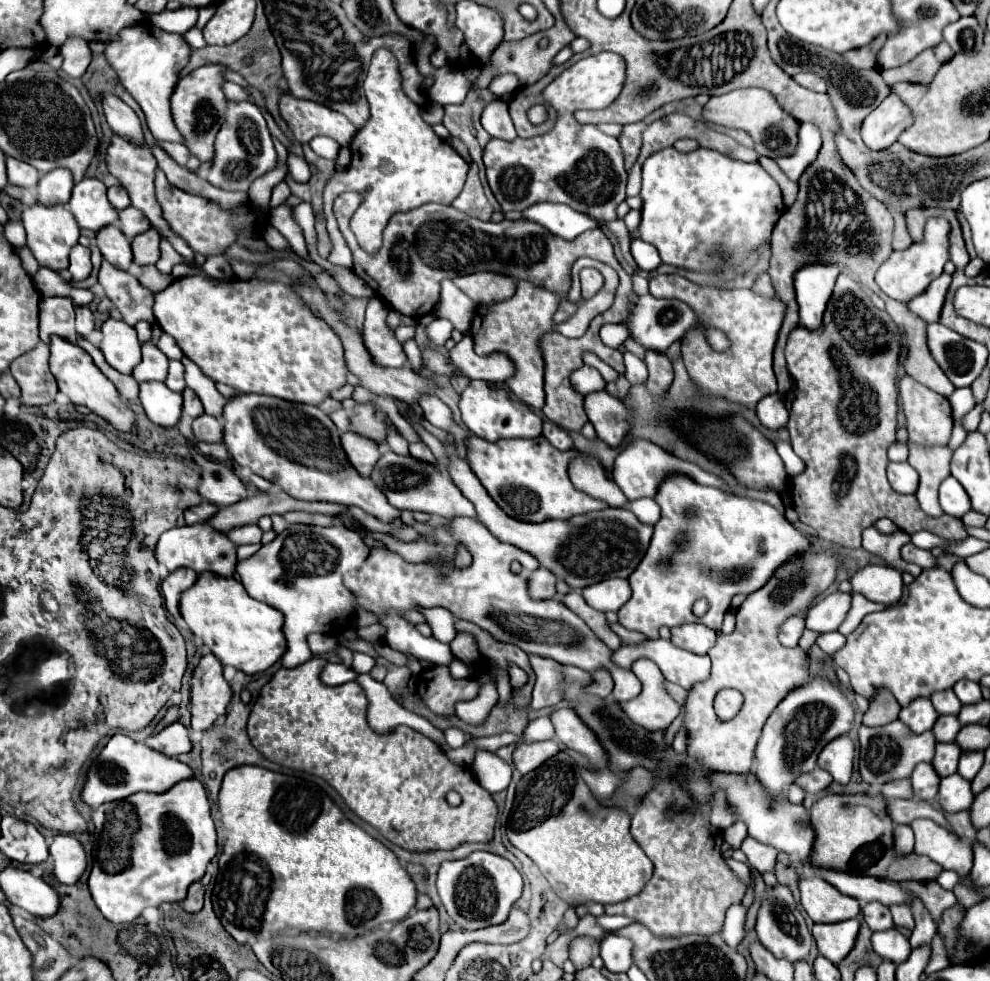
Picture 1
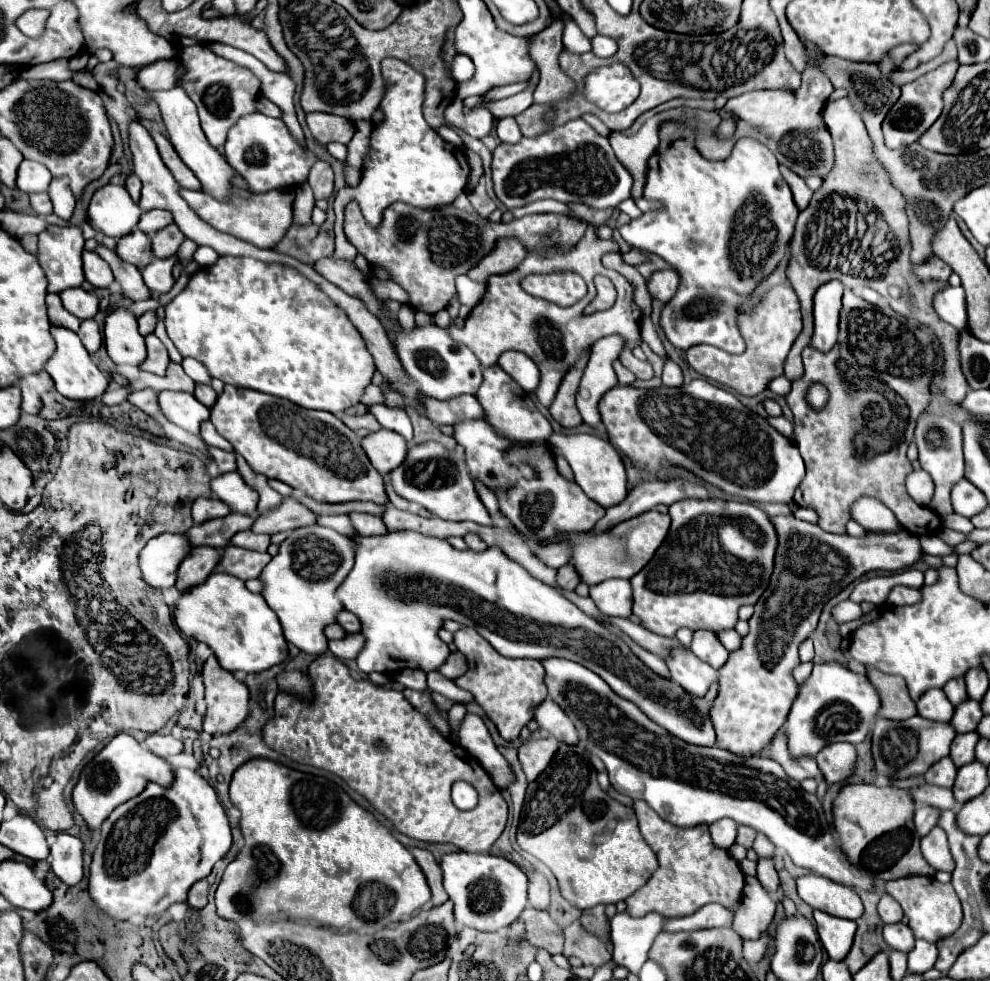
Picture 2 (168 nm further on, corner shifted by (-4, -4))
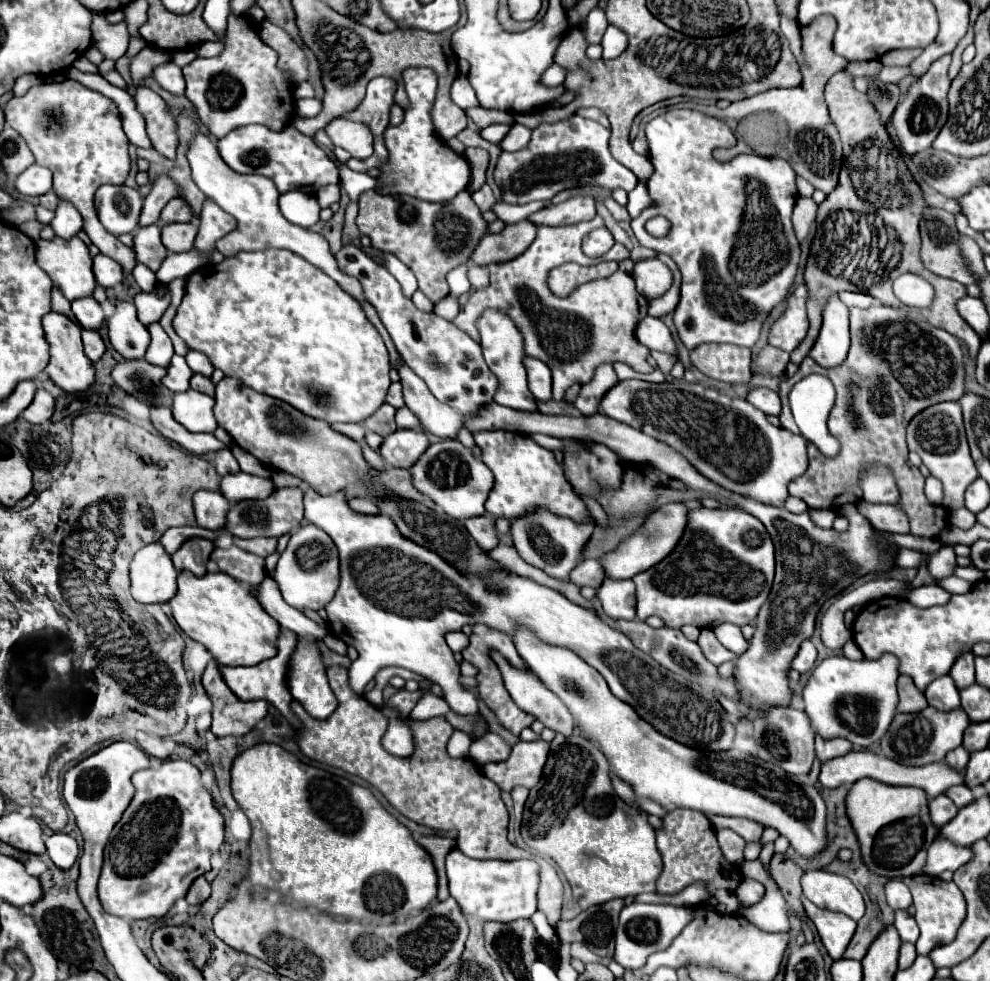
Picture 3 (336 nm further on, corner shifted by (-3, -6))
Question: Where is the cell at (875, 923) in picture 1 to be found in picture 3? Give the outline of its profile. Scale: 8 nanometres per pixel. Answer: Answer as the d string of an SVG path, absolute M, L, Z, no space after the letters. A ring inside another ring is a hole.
M890 879L886 883L886 899L892 909L908 909L912 905L910 889L902 879Z

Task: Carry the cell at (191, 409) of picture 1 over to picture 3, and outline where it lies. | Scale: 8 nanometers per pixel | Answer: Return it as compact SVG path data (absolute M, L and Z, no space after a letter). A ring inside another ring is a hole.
M200 373L192 375L192 379L190 379L190 387L198 389L200 393L208 393L208 389L210 389L210 395L214 395L214 383L210 381L210 377L200 375ZM194 385L196 385L196 387L194 387Z

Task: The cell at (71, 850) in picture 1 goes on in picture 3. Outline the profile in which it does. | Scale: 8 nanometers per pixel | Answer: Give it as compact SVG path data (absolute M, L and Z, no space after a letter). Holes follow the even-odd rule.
M54 833L46 839L46 851L48 857L54 861L60 869L70 869L78 857L78 845L76 839L66 833Z

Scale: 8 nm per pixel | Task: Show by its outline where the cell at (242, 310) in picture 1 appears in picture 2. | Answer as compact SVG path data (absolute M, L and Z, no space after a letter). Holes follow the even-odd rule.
M219 257L219 261L215 265L199 269L195 275L191 275L185 289L165 307L165 327L167 327L169 339L175 343L179 353L183 357L193 357L199 363L203 363L211 377L217 377L223 383L229 383L229 385L235 385L235 387L255 389L255 391L261 391L261 393L269 393L273 397L283 397L283 399L291 401L299 407L331 411L335 415L343 413L351 405L359 403L359 397L363 395L365 387L371 383L371 377L373 377L373 371L375 371L375 363L373 363L369 351L365 349L361 335L355 331L355 327L351 325L347 315L343 315L343 311L339 311L335 307L335 303L331 303L327 299L327 295L323 295L309 279L305 279L303 275L299 275L293 269L287 269L283 265L267 265L267 263L261 263L257 259L249 259L249 257Z

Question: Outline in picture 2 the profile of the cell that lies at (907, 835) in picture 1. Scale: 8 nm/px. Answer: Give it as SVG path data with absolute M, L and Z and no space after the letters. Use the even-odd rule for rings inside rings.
M927 805L917 807L915 817L913 817L917 835L919 835L919 837L925 837L925 835L931 831L931 827L935 827L935 819L937 819L937 817L939 817L939 809L927 807Z

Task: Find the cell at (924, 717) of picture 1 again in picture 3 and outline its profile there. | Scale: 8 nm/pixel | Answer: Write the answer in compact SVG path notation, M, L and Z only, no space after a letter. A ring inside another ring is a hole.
M942 675L926 687L926 699L932 707L938 709L958 709L960 707L960 691L950 675Z

